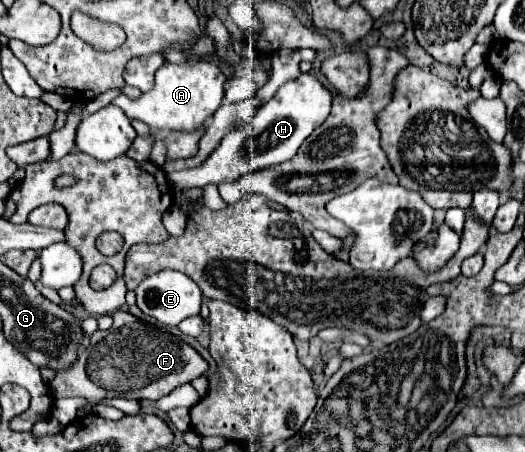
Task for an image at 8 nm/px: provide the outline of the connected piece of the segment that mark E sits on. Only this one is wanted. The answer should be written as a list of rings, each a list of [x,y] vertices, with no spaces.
[[[163,269],[163,271],[153,273],[151,277],[145,277],[145,281],[137,285],[135,295],[137,295],[137,307],[145,315],[157,319],[163,325],[179,325],[185,317],[199,315],[201,301],[203,301],[199,287],[187,275],[173,269]]]

